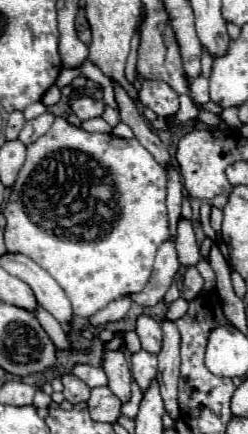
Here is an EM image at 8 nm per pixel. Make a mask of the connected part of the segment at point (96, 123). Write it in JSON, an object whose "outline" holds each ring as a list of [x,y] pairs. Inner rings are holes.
{"outline":[[[96,116],[96,118],[90,118],[90,120],[84,120],[82,122],[82,128],[86,130],[86,132],[112,132],[112,126],[108,126],[100,116]]]}

